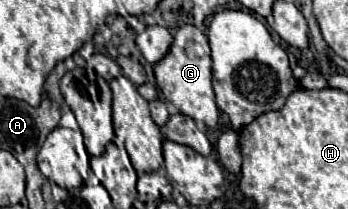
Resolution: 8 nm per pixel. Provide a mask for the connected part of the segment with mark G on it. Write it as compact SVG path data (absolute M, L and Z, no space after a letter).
M194 25L178 27L178 31L174 33L172 47L168 55L156 63L154 75L158 89L164 93L166 101L170 101L180 113L204 123L206 127L216 127L218 107L212 91L212 59L208 39L200 29L196 29Z

